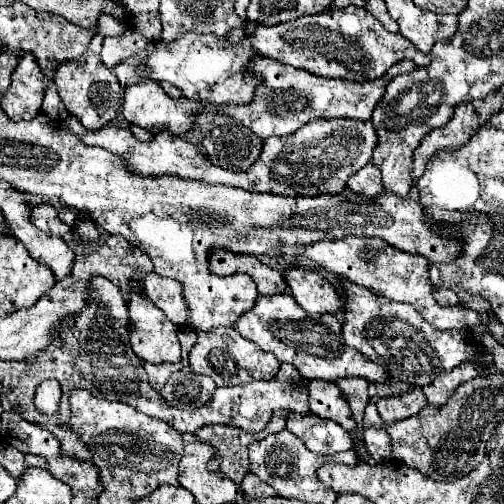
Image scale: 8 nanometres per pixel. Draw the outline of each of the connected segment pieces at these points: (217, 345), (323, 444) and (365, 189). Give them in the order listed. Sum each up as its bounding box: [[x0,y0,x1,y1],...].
[[190,328,280,386],[286,414,352,454],[348,162,384,196]]

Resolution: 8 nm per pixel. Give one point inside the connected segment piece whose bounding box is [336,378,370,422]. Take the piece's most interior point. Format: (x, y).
(356, 390)

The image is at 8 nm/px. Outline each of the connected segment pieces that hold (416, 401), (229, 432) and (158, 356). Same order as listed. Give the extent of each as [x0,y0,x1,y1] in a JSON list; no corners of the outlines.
[[376,388,428,426],[194,424,262,484],[130,294,180,364]]

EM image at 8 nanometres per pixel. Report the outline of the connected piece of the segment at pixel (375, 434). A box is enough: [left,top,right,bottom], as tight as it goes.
[364,426,392,462]

